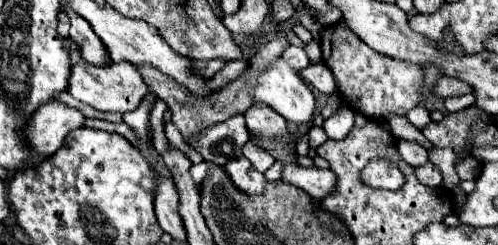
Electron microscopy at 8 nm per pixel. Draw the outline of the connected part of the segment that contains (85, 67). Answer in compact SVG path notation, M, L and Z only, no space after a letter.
M85 60L77 62L73 66L67 90L75 100L85 102L99 112L121 112L121 114L135 110L139 106L139 102L143 100L143 96L151 92L149 86L143 82L141 74L137 72L137 68L131 66L129 62L119 62L119 64L97 68Z

